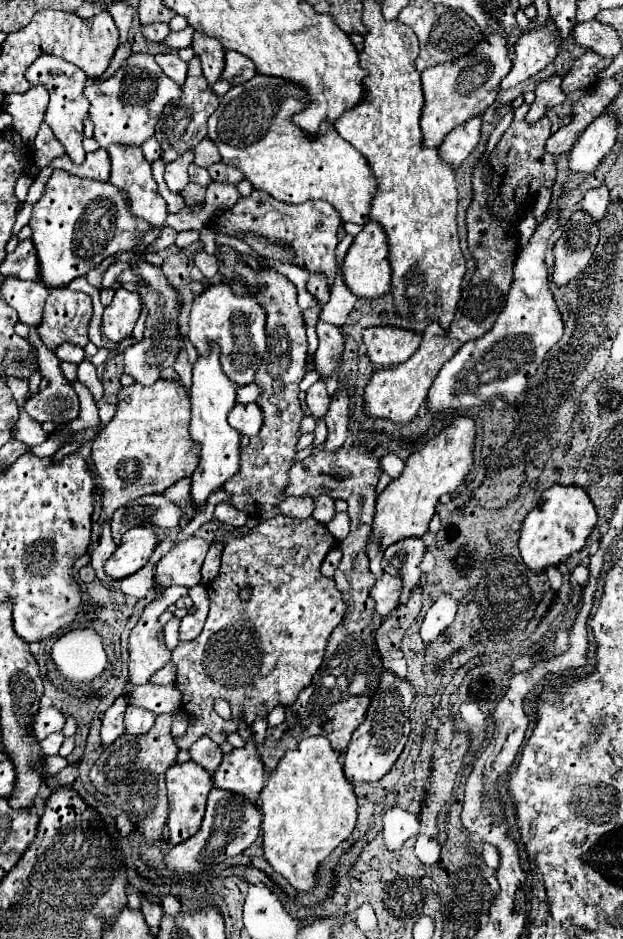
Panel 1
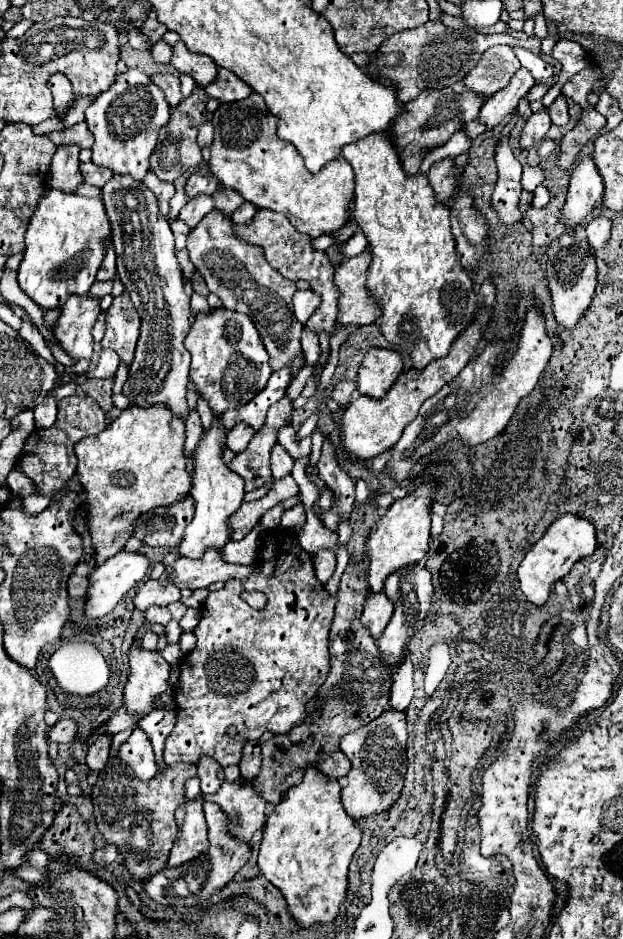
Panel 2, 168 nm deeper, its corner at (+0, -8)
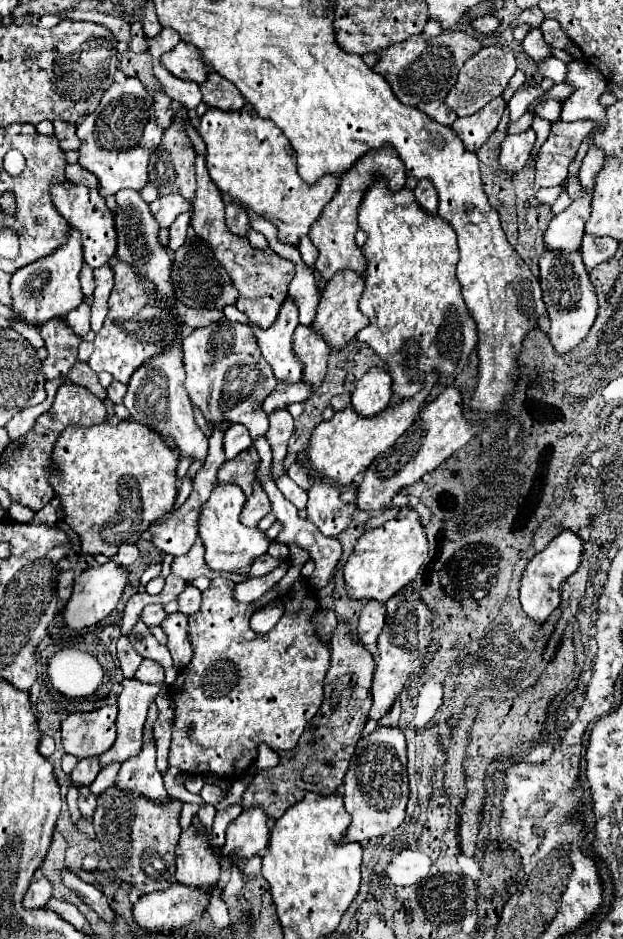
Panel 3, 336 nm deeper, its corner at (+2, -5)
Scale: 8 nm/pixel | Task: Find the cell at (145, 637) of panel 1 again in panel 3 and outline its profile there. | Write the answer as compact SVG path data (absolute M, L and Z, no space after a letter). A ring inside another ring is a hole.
M125 679L123 681L123 691L121 691L121 695L117 699L117 707L119 707L119 715L117 715L117 741L113 743L113 747L109 751L105 751L99 757L101 769L111 765L111 763L123 763L123 761L127 761L129 757L133 757L133 755L137 755L141 751L141 745L143 745L143 725L145 725L145 719L147 719L149 703L163 689L165 687L161 687L161 685L145 685L145 683L139 683L137 679Z

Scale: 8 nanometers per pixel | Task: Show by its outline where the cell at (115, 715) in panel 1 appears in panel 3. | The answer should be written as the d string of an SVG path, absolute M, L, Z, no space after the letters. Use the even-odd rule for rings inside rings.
M97 757L81 759L77 763L77 767L69 773L69 781L75 787L85 787L85 785L93 783L93 779L97 777L97 773L99 773L99 761L97 761Z

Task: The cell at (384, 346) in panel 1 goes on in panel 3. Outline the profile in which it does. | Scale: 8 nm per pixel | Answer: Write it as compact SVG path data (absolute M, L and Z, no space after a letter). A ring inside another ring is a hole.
M369 369L351 393L351 407L361 417L373 417L381 413L391 401L391 377L383 369Z

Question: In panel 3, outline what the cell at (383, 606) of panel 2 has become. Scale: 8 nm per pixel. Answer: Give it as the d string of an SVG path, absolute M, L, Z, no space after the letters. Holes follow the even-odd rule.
M367 601L357 623L357 635L363 645L375 645L377 637L385 625L385 607L377 601Z

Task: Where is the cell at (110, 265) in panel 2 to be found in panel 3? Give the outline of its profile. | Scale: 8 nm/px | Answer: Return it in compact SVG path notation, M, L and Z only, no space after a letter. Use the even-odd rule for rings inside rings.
M63 181L51 187L51 201L55 209L61 213L61 217L67 221L67 225L81 233L85 263L91 265L93 269L105 265L107 259L117 251L117 231L113 225L113 213L105 205L105 199L99 195L99 191Z

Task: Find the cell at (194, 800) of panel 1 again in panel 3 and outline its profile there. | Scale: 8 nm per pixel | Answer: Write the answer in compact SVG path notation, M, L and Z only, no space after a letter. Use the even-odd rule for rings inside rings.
M193 827L185 829L181 833L181 839L179 839L179 845L177 845L177 875L175 875L177 881L187 885L187 887L193 887L193 889L211 889L219 881L219 871L221 871L219 859L209 849L207 839L197 835Z

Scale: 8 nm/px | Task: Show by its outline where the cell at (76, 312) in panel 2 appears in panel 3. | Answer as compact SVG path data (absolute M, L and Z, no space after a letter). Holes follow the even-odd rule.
M61 319L47 321L47 325L41 327L41 337L49 351L47 357L41 361L45 379L51 381L65 377L77 361L77 347L81 343L81 337L77 337L73 329Z

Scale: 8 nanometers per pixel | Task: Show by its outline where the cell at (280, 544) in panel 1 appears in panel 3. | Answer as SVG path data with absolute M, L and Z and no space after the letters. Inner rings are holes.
M217 577L211 581L209 589L203 591L203 601L201 601L201 609L195 613L195 615L189 615L187 617L187 637L193 645L193 659L187 667L183 667L177 675L177 681L169 687L169 695L171 695L171 701L175 705L175 723L173 723L173 739L171 739L171 753L169 753L169 765L171 767L177 767L179 771L183 773L189 773L189 775L217 775L221 779L239 779L243 777L243 773L249 769L249 765L255 763L257 759L257 747L261 743L269 745L273 751L291 751L295 749L307 721L317 713L321 701L323 701L323 679L325 679L325 673L329 669L329 649L317 639L315 635L315 627L311 623L311 615L317 611L319 603L317 603L317 597L311 589L307 589L307 585L301 583L301 579L293 585L293 589L287 593L287 597L291 597L293 601L283 601L285 603L285 613L281 617L281 621L263 637L255 637L255 631L251 631L249 627L249 617L251 617L251 603L239 603L235 601L233 597L233 581L227 581L223 577ZM187 725L193 725L193 733L187 733Z

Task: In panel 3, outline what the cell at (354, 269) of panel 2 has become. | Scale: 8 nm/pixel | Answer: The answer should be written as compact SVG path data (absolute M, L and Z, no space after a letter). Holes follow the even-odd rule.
M341 271L337 273L321 291L321 299L315 311L315 317L311 321L311 329L321 335L325 339L325 343L329 345L329 349L333 351L343 351L349 341L363 329L369 325L369 319L359 311L359 299L361 293L365 289L365 283L361 279L359 273L353 271Z

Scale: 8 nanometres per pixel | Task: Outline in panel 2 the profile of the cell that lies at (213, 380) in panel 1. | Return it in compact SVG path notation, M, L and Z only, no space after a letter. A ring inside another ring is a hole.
M213 414L213 422L207 430L203 430L201 440L193 452L193 488L189 496L195 500L195 516L191 524L185 528L185 538L179 544L181 556L189 558L201 558L205 548L217 548L221 550L229 542L229 530L227 530L227 518L233 514L241 502L243 502L243 478L239 478L235 472L229 470L229 466L223 462L223 450L225 450L225 438L227 432L221 424L221 416Z

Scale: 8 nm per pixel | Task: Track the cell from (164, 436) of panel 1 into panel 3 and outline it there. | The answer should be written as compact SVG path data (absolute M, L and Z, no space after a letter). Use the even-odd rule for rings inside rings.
M119 421L119 425L101 423L93 427L69 427L53 445L49 463L49 483L61 501L65 523L79 535L83 553L115 555L119 545L137 543L141 533L153 523L159 523L171 513L177 499L177 469L179 457L165 445L161 435L137 421Z

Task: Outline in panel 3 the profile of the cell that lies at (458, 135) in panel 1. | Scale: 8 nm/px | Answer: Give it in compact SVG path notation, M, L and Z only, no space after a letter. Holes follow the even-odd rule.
M425 179L419 181L413 193L415 193L415 201L421 209L425 209L431 215L437 213L437 191L429 181L425 181Z

